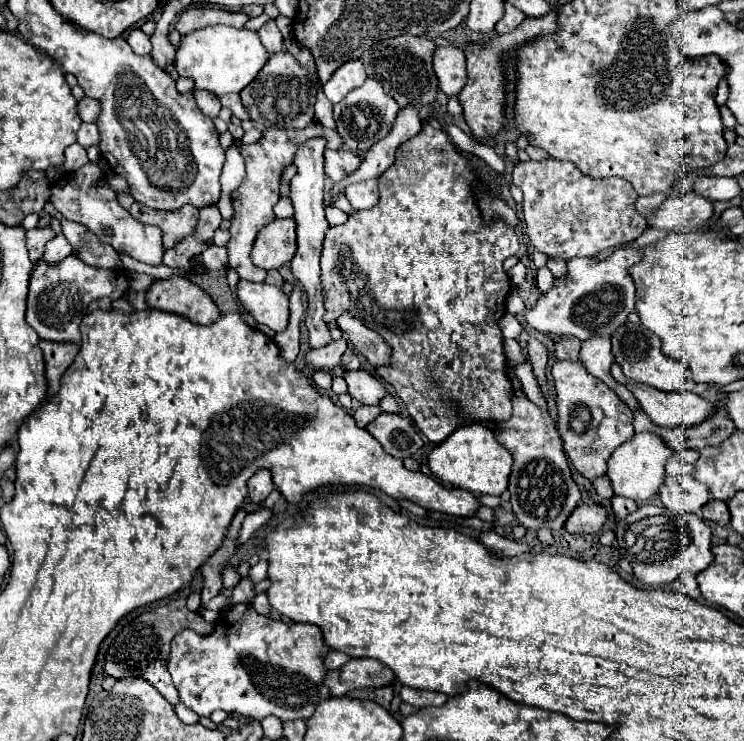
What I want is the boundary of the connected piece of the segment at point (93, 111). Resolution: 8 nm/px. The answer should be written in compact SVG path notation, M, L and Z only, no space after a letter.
M82 98L78 102L78 114L80 114L82 122L96 122L96 118L100 114L100 102L96 102L94 98Z

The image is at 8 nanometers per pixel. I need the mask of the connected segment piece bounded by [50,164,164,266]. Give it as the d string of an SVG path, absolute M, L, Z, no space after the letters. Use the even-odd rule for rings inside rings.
M86 164L80 170L76 170L72 174L68 172L62 178L58 178L50 186L50 202L66 220L72 220L72 222L86 226L104 244L110 244L118 254L128 254L134 260L140 260L140 262L146 262L152 266L162 262L164 246L162 246L160 228L140 224L138 220L134 220L130 216L128 210L124 210L118 204L116 192L110 190L110 186L106 184L104 172L100 170L98 164Z

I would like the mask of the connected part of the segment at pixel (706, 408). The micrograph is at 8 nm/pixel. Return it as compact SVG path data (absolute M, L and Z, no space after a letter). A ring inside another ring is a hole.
M614 362L610 374L616 382L624 384L640 402L640 408L650 416L650 420L658 426L674 428L674 426L694 426L704 422L714 406L708 398L690 392L660 392L656 388L648 388L646 384L636 384L634 380L624 378L620 366Z

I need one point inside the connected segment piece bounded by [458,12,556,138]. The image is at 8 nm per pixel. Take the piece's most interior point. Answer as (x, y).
(482, 98)

